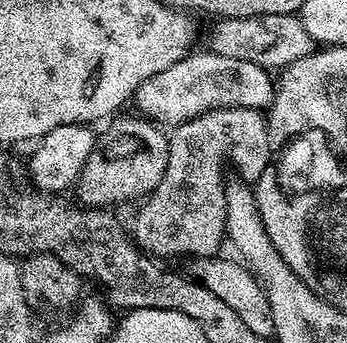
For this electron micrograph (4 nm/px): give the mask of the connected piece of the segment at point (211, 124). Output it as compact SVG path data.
M219 108L208 110L206 113L192 118L190 121L173 126L172 132L169 134L169 139L168 167L164 167L164 175L160 179L157 189L149 194L149 196L137 206L139 209L138 214L134 217L134 233L132 229L132 240L143 253L155 259L163 259L162 257L182 257L185 253L191 253L189 256L194 259L200 257L213 257L221 250L218 248L221 247L222 241L224 245L224 238L226 237L226 185L224 184L224 180L222 181L222 176L226 173L226 160L230 160L231 163L238 168L237 176L241 178L241 180L247 183L253 183L260 179L262 172L271 164L270 145L272 145L272 138L267 130L267 114L256 109Z

